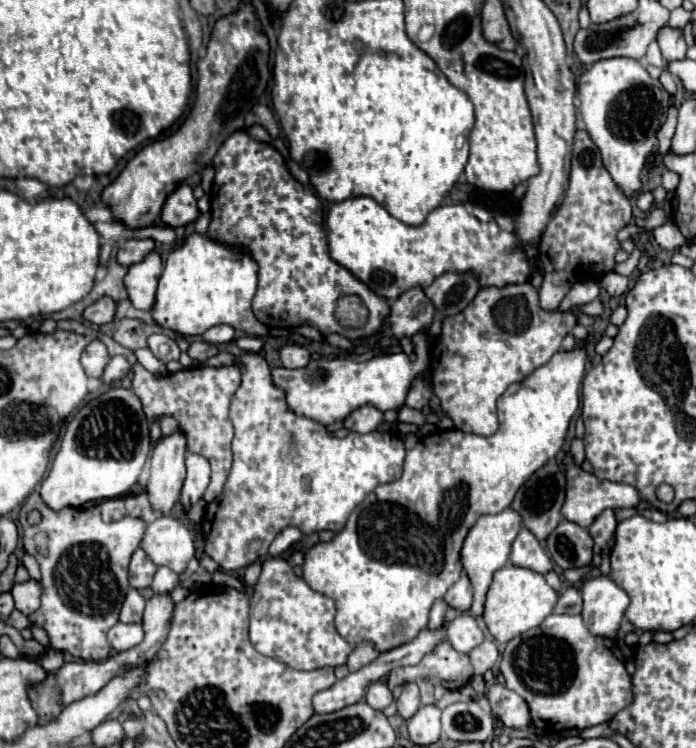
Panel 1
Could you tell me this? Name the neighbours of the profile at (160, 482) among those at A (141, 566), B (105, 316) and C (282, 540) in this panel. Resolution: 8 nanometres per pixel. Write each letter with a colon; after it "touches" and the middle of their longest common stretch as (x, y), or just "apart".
A: apart
B: apart
C: apart

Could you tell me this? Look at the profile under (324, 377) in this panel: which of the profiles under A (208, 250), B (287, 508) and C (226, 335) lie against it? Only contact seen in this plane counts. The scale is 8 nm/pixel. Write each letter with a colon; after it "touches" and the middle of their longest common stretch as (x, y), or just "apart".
A: apart
B: touches (290, 407)
C: apart

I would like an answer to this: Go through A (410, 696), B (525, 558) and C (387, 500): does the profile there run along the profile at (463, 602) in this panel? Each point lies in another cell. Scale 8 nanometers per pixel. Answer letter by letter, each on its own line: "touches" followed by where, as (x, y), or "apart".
A: apart
B: apart
C: touches (453, 584)

